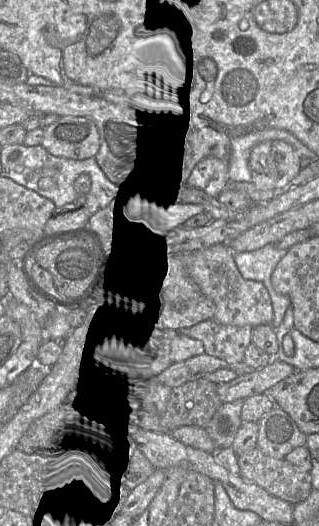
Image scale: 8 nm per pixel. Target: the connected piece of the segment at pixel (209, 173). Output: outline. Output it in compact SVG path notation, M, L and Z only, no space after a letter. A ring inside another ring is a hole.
M208 158L195 172L191 185L195 189L203 189L210 197L218 198L228 182L228 163Z

